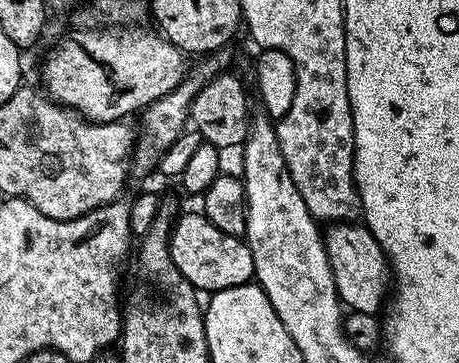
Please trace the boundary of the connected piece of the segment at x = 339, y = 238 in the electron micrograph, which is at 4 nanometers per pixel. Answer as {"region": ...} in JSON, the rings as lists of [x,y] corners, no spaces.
{"region":[[[357,222],[334,223],[324,229],[323,239],[342,305],[349,312],[380,313],[391,292],[391,269],[379,242],[375,242],[368,228]]]}

